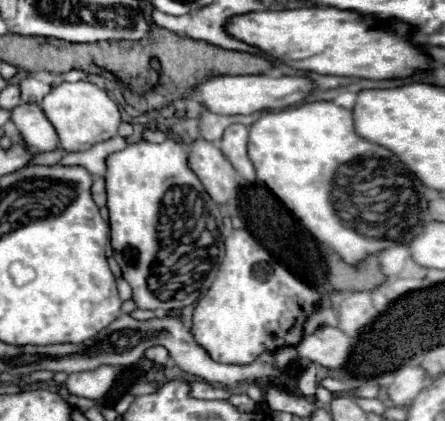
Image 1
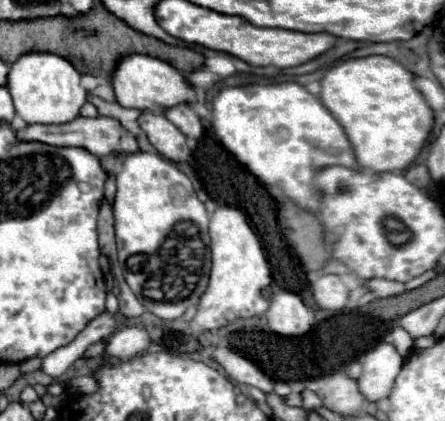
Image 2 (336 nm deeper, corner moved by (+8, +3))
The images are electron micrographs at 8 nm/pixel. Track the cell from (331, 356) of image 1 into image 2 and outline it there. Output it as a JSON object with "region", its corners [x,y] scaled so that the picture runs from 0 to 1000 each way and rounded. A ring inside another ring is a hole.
{"region":[[[625,691],[611,705],[616,710],[598,743],[598,758],[616,791],[638,800],[674,800],[710,772],[706,734],[683,724],[665,696]]]}

